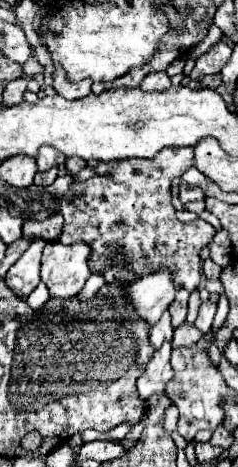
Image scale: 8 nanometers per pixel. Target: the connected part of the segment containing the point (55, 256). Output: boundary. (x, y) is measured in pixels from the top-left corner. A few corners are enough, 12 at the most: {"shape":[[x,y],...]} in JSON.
{"shape":[[45,245],[41,273],[51,297],[73,297],[91,275],[91,247]]}

